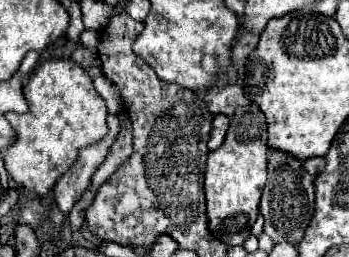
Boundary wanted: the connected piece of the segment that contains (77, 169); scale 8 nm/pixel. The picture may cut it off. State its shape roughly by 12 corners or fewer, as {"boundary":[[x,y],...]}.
{"boundary":[[109,114],[107,136],[81,148],[73,166],[55,182],[55,202],[65,214],[89,186],[119,134]]}

